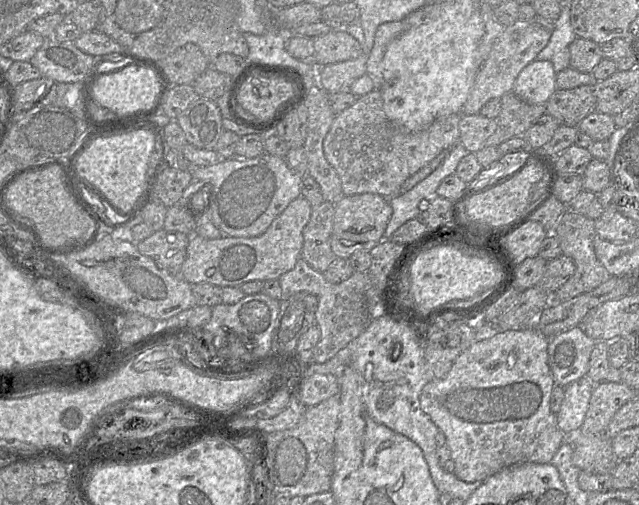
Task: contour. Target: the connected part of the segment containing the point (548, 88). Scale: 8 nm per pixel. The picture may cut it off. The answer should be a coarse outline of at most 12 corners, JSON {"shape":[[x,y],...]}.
{"shape":[[534,60],[519,74],[512,92],[545,105],[556,91],[550,61]]}

